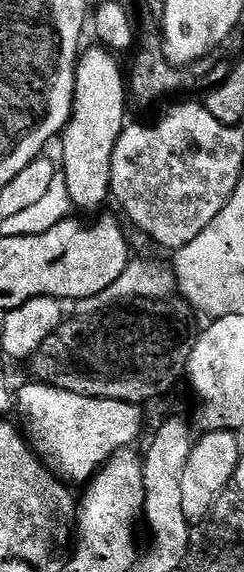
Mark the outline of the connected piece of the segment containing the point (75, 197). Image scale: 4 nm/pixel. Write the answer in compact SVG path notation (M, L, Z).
M85 48L76 64L76 91L72 115L62 132L60 167L67 183L69 202L76 208L92 211L109 198L110 165L114 145L126 126L128 87L117 59L107 48Z

